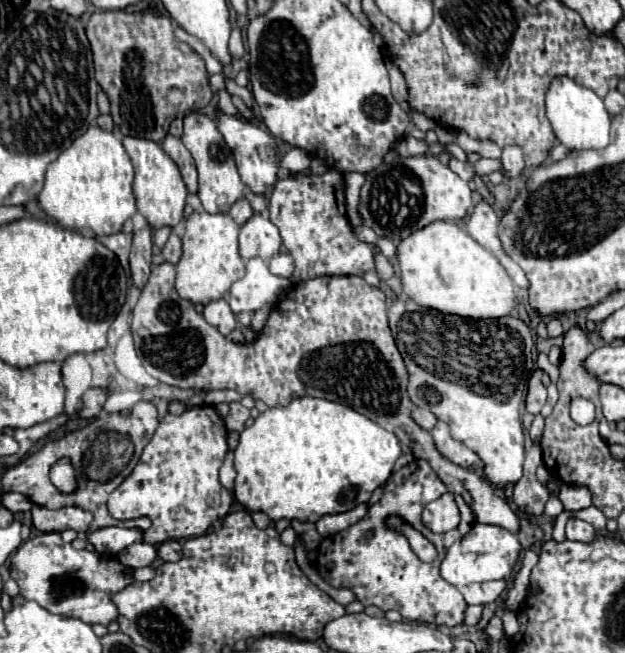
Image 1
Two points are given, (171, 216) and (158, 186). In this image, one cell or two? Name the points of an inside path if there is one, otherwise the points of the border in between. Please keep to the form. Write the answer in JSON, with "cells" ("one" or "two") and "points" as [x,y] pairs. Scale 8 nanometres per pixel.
{"cells":"one","points":[[173,198]]}

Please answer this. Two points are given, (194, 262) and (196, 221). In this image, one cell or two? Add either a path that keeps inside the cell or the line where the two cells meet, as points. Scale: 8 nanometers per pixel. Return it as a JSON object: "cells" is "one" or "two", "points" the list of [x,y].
{"cells":"one","points":[[196,242]]}

